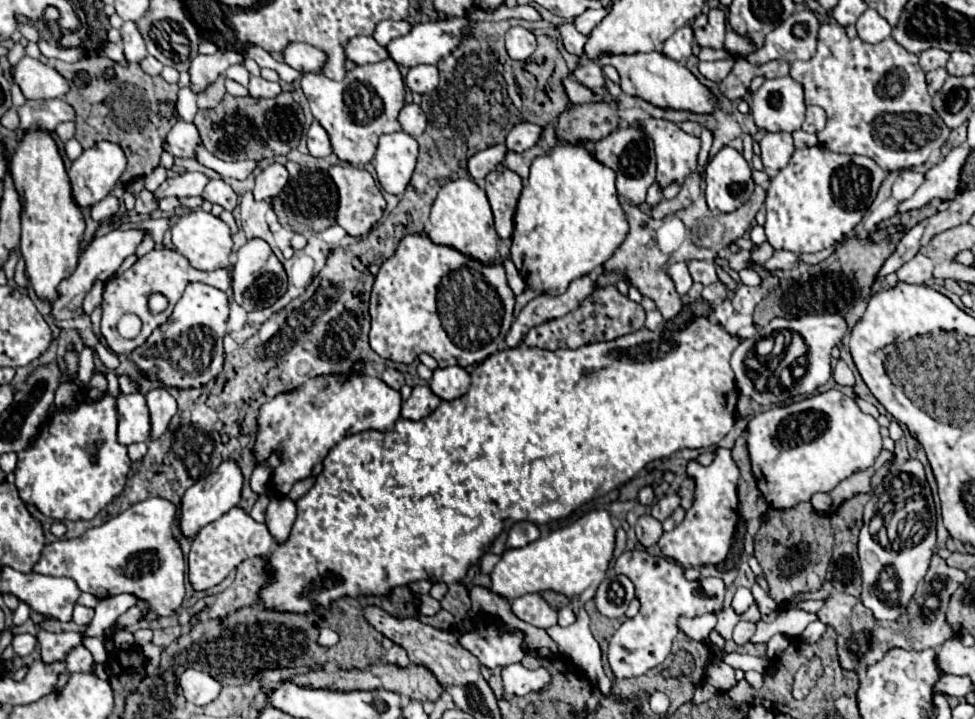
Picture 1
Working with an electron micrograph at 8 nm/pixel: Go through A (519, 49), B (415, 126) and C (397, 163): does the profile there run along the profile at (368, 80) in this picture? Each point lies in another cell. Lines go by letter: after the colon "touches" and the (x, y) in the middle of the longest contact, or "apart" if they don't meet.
A: apart
B: touches (399, 113)
C: touches (379, 139)

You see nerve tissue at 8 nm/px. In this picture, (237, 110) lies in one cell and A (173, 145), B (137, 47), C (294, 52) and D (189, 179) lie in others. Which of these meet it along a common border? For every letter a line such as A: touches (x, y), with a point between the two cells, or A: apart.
A: touches (197, 130)
B: apart
C: apart
D: apart

